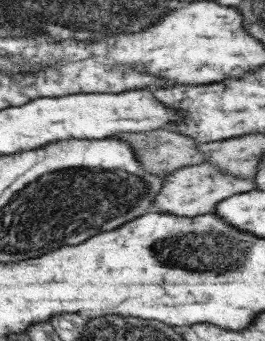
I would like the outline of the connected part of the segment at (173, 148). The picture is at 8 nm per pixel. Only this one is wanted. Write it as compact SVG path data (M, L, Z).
M171 128L165 129L155 129L152 131L145 132L122 132L117 134L119 140L123 142L129 142L135 150L135 156L137 160L141 162L141 166L145 168L145 172L149 174L155 174L155 176L164 176L169 175L170 173L175 172L177 169L198 165L205 162L207 156L203 152L199 152L199 142L177 132L177 130Z

